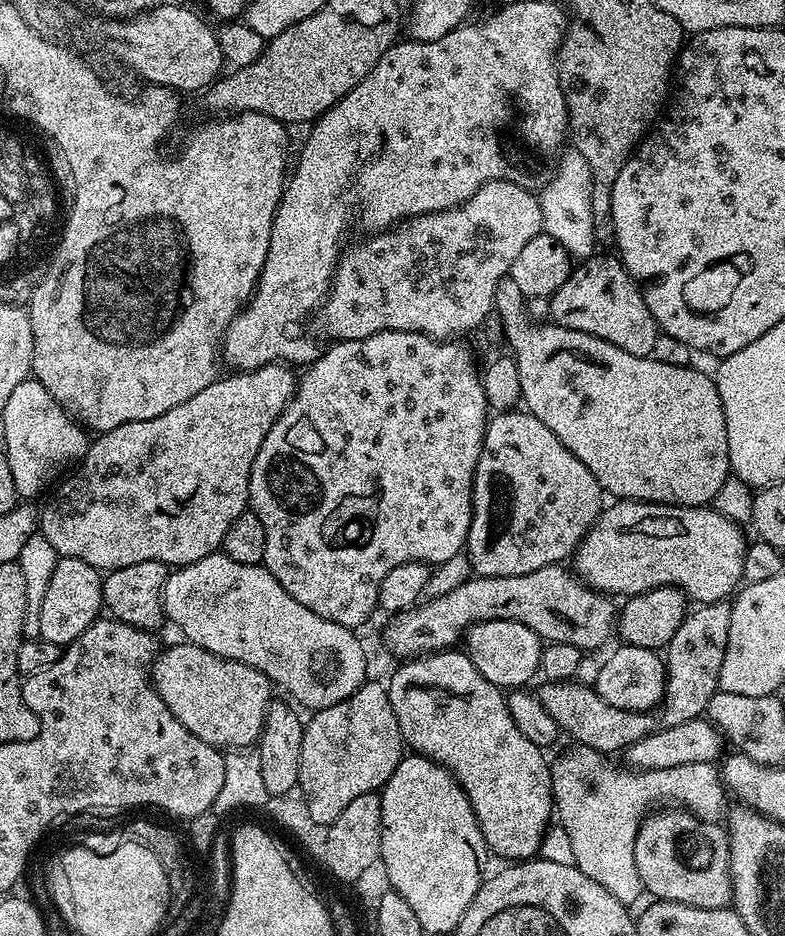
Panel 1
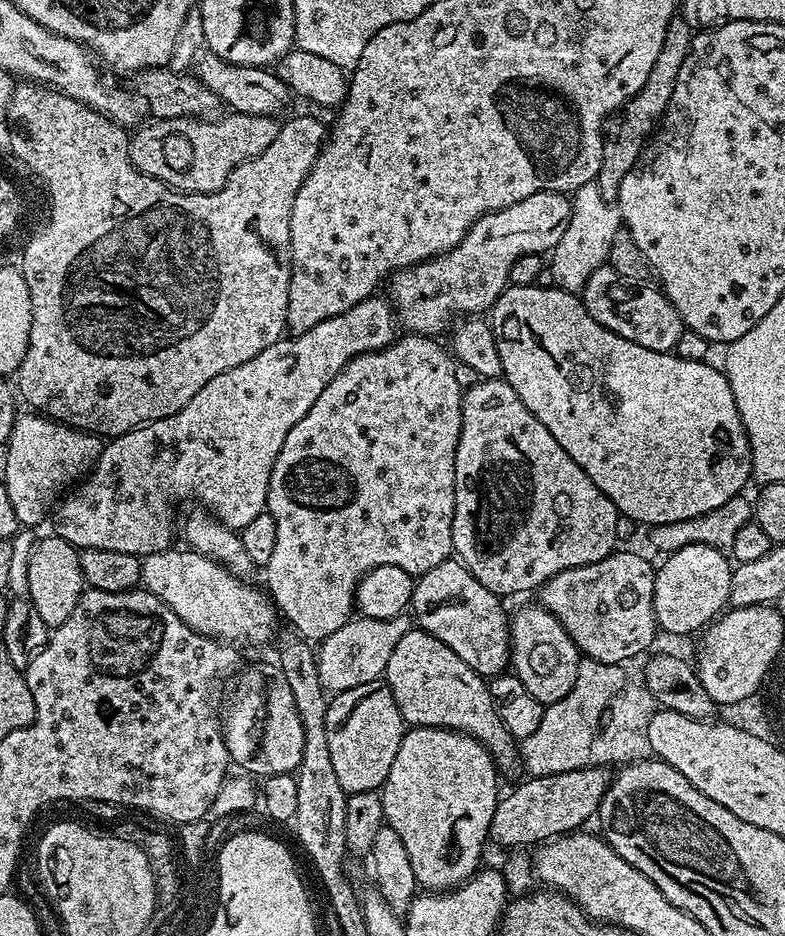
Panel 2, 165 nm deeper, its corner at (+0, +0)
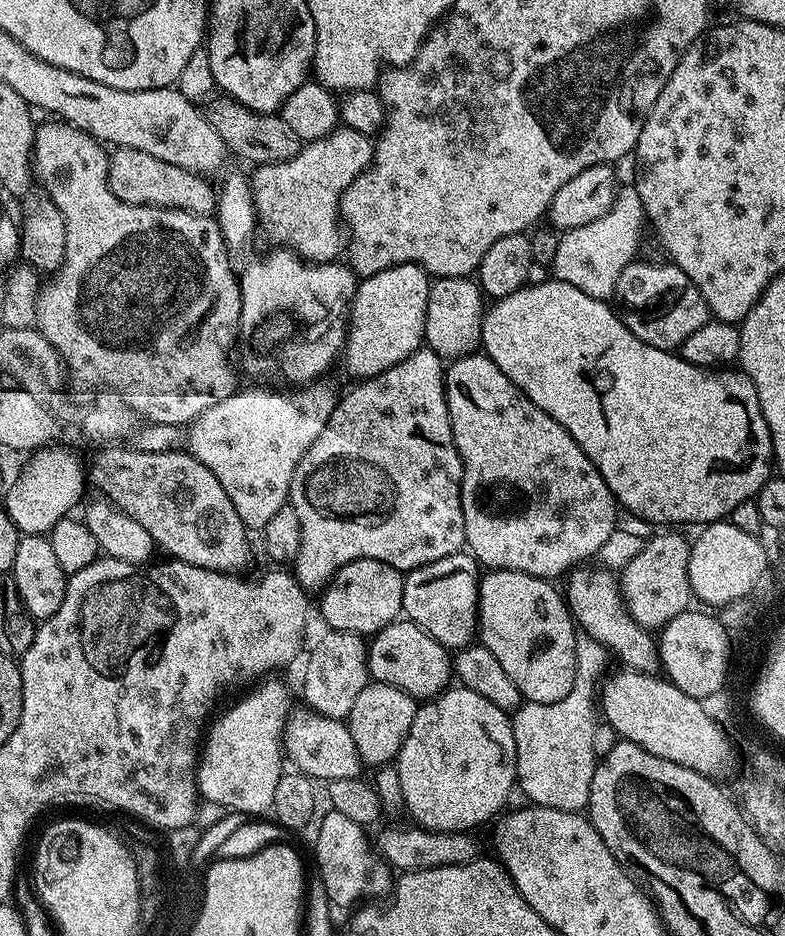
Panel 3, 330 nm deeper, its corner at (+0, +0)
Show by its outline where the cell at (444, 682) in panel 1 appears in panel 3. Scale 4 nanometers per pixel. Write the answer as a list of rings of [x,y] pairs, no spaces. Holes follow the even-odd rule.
[[[401,618],[371,637],[368,675],[381,684],[393,684],[417,702],[427,702],[449,687],[454,676],[454,660],[449,649],[438,643],[429,632],[419,628],[413,620]]]

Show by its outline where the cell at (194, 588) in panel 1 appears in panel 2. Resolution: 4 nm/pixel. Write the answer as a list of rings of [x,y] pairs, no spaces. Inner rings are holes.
[[[173,546],[164,552],[155,552],[140,561],[140,579],[143,587],[166,602],[182,622],[221,642],[264,644],[277,635],[278,613],[267,591],[255,588],[247,579],[230,573],[218,561],[193,550],[179,552]]]

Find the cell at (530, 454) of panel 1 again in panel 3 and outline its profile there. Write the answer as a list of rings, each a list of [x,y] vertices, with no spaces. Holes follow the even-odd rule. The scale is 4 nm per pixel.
[[[473,354],[471,356],[462,356],[459,360],[453,360],[447,365],[444,373],[444,397],[448,399],[448,417],[452,427],[452,440],[456,444],[456,449],[460,455],[460,461],[464,463],[464,479],[460,481],[460,497],[462,498],[462,522],[466,526],[466,538],[464,543],[467,551],[476,559],[477,565],[485,569],[505,568],[506,570],[518,570],[522,574],[537,576],[543,580],[555,581],[556,576],[563,577],[572,571],[573,568],[591,561],[593,557],[601,550],[606,543],[606,538],[610,537],[612,531],[617,529],[618,505],[616,499],[612,496],[610,486],[602,478],[602,474],[590,462],[590,458],[570,438],[570,434],[546,410],[534,406],[502,370],[498,370],[489,356],[483,354]]]

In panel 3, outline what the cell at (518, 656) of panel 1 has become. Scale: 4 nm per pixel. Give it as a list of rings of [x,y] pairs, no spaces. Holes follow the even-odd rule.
[[[461,550],[438,562],[413,568],[404,578],[403,615],[449,650],[467,648],[478,636],[481,569],[476,559]]]

